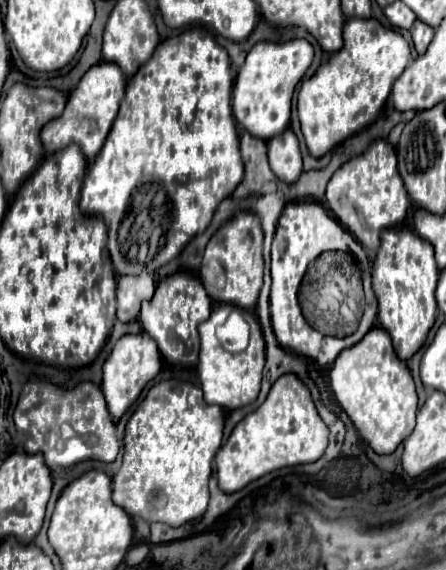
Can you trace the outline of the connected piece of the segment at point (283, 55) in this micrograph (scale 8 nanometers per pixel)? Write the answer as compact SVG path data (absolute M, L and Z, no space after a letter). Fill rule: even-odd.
M293 39L287 43L257 43L243 67L237 73L235 87L233 87L233 115L239 127L249 131L253 137L259 139L273 139L273 135L281 135L289 127L291 117L291 99L295 93L297 83L303 79L305 71L313 61L313 47L305 39Z

